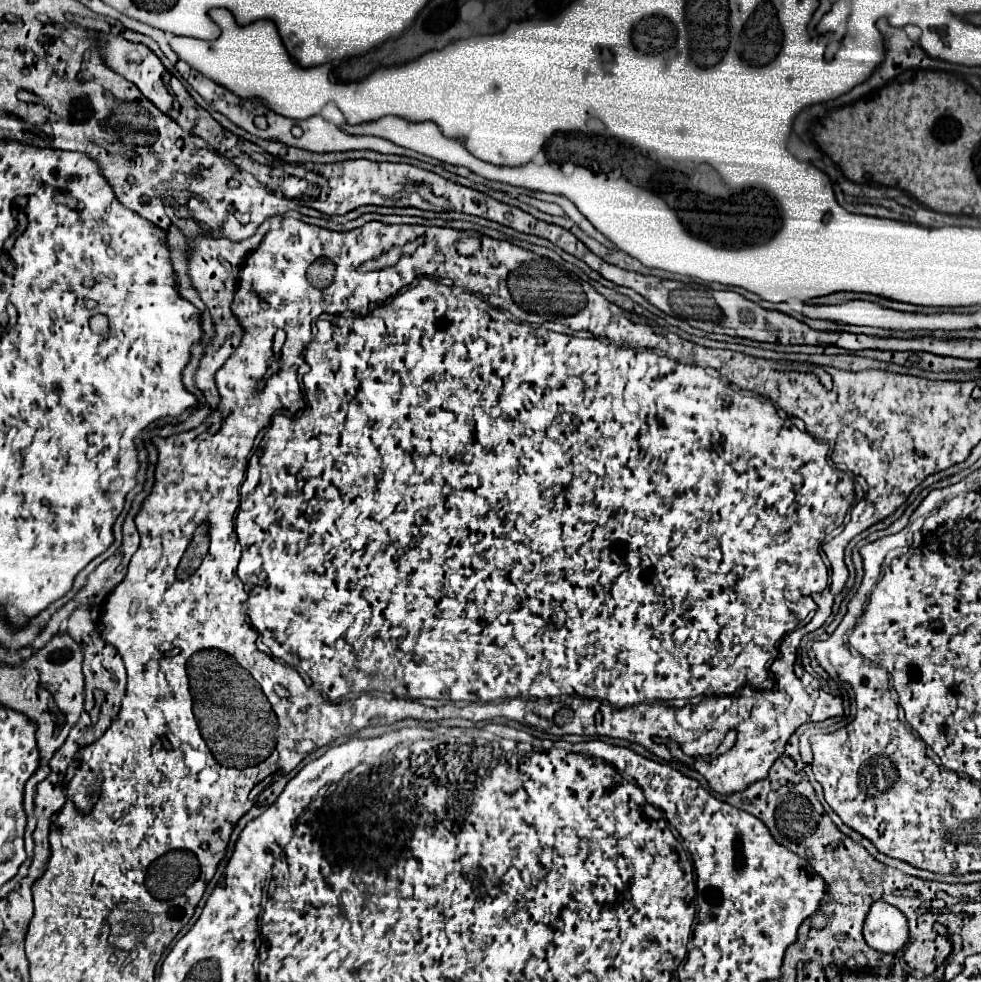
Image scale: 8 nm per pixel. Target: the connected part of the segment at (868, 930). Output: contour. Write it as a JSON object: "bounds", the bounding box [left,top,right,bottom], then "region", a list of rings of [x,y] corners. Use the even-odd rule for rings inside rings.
{"bounds":[863,902,909,954],"region":[[[875,902],[865,918],[863,936],[873,950],[895,954],[909,942],[909,924],[899,908]]]}

